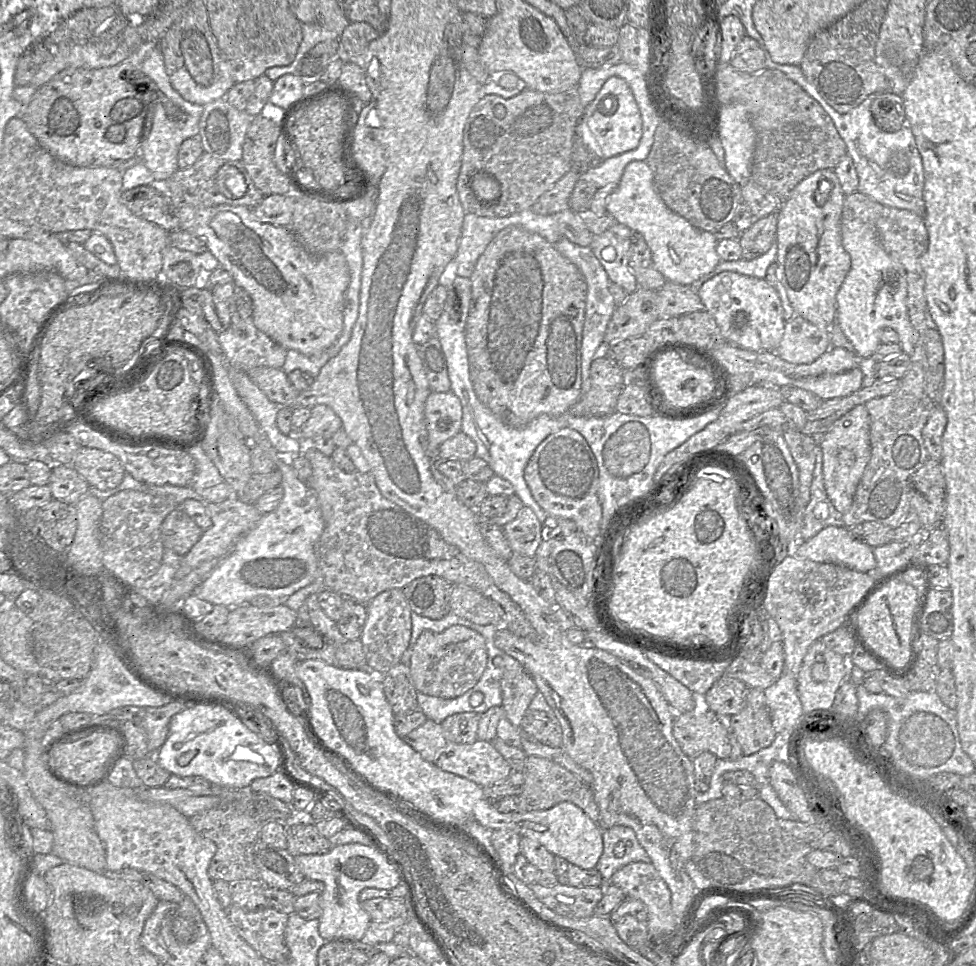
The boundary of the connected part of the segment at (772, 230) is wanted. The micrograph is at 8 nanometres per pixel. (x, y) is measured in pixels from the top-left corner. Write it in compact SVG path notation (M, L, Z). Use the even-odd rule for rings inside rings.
M777 212L755 219L754 223L741 232L738 241L742 249L742 257L752 260L765 254L776 240Z

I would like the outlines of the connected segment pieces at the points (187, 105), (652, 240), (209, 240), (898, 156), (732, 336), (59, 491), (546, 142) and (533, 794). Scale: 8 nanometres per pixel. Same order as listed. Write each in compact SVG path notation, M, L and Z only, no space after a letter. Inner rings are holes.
M159 47L154 49L143 61L141 70L157 85L159 102L155 107L152 128L142 146L142 163L132 166L124 172L123 191L138 186L158 185L171 177L178 170L178 151L183 141L198 137L199 122L204 110L204 106L185 100L173 88Z
M633 161L626 166L616 191L606 199L606 209L615 222L644 237L655 268L668 282L690 286L721 261L713 232L697 229L667 207L656 191L653 172L645 161Z
M176 203L176 217L180 229L203 240L208 251L219 261L220 267L227 270L233 282L251 297L252 319L257 329L284 349L296 350L307 356L320 354L337 340L343 329L345 294L350 283L349 267L340 251L312 255L288 227L261 222L252 208L246 206L222 204L196 207L188 203Z
M766 51L766 68L784 73L815 99L830 116L846 144L847 154L854 162L859 179L858 191L860 193L867 195L879 204L909 210L918 216L924 216L923 189L925 175L915 137L907 124L896 132L886 132L876 126L870 107L877 94L869 95L859 106L848 113L841 114L824 99L815 85L806 78L800 66L773 62Z
M723 271L706 282L697 291L701 302L715 319L723 338L746 350L775 351L784 334L786 320L784 309L777 291L765 280L757 277L739 274L733 271Z
M72 466L50 467L53 470L48 486L51 489L53 499L64 502L69 506L74 506L81 497L89 493L90 485Z
M577 87L560 93L545 93L525 89L518 95L504 99L497 95L485 95L471 110L463 130L463 153L457 180L457 192L466 214L481 213L503 218L522 212L536 201L566 173L571 170L571 151L574 133L584 113ZM478 172L485 172L498 180L501 196L492 206L480 204L472 191L471 179Z
M527 756L525 768L521 772L525 778L523 790L518 796L522 812L547 810L561 802L571 802L597 823L599 808L592 787L577 775L553 761L538 756Z

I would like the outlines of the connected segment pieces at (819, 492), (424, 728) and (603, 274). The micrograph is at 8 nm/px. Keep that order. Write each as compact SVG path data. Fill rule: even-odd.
M815 446L815 467L810 485L810 500L805 508L799 542L804 542L827 526L844 526L842 513L829 500L823 482L822 451Z
M428 719L402 739L429 763L435 763L447 744L441 724Z
M562 237L555 245L556 249L568 260L577 266L582 273L587 284L586 293L586 309L585 320L581 344L581 376L582 387L581 395L586 393L591 386L590 367L596 356L598 356L607 346L604 343L604 336L607 330L609 321L611 320L616 308L614 298L609 291L610 283L612 283L607 275L607 272L600 264L590 247L582 247Z

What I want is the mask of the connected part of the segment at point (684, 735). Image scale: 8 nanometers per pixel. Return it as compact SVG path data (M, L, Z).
M700 704L697 709L675 713L673 736L691 759L703 752L710 752L718 759L728 759L731 745L726 719Z

